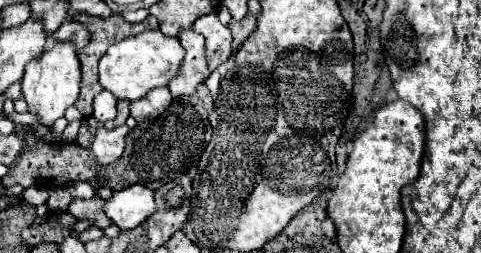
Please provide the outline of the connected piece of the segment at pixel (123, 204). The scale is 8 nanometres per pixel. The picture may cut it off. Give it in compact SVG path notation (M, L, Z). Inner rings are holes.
M134 184L120 192L114 192L104 204L106 216L120 230L132 230L144 222L156 210L154 192L146 186Z

